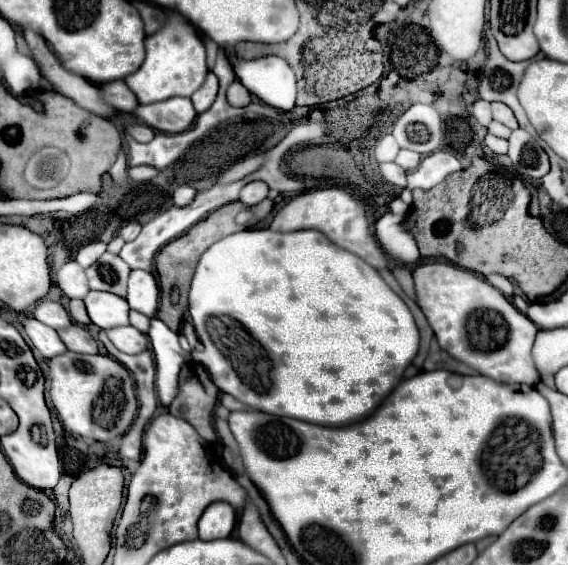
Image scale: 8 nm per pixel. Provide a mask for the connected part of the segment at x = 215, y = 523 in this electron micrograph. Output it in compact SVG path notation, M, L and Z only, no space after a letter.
M225 501L211 503L199 519L199 539L211 541L229 537L235 525L235 509Z

